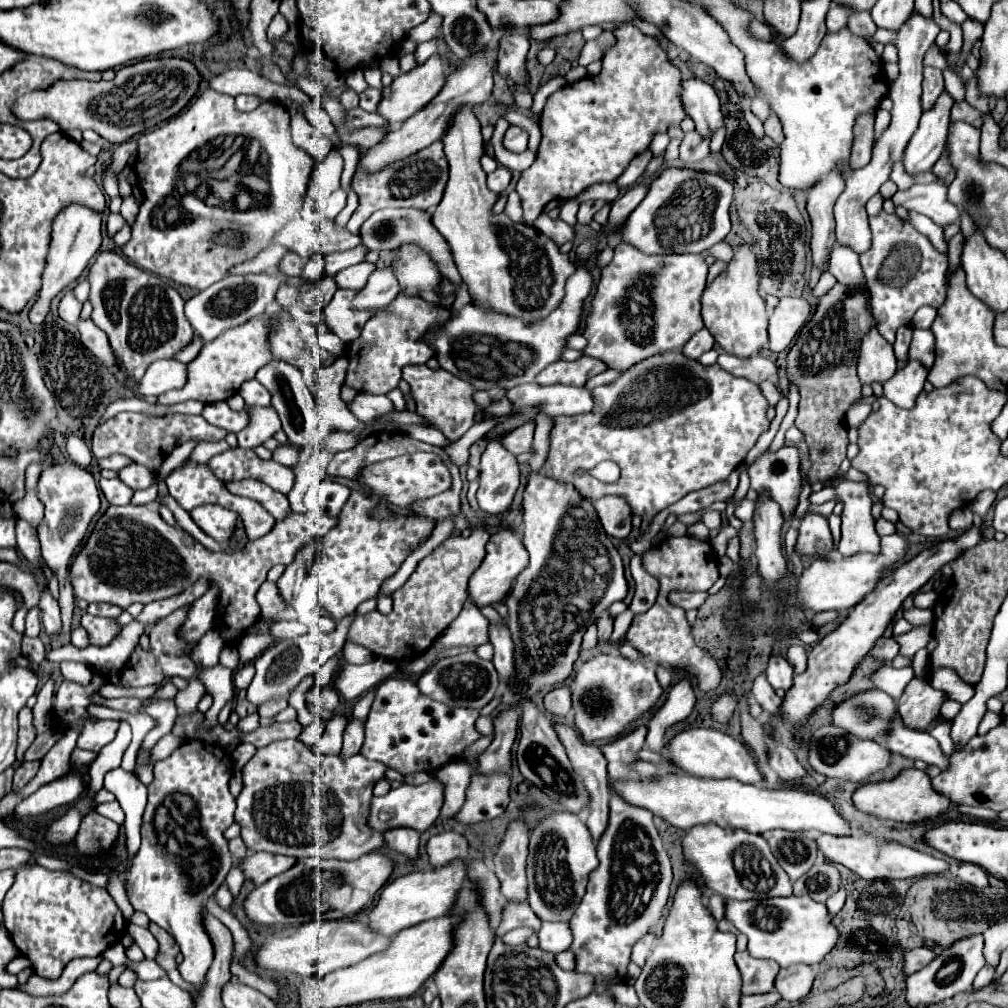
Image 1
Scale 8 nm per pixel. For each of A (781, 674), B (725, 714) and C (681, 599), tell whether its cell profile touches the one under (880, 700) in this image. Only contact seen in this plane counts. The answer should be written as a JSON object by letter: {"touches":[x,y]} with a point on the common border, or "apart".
{"A":"apart","B":"apart","C":"apart"}

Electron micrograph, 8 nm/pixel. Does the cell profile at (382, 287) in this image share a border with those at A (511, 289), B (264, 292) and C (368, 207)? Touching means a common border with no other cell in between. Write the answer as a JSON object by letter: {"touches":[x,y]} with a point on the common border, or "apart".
{"A":"apart","B":"apart","C":"apart"}

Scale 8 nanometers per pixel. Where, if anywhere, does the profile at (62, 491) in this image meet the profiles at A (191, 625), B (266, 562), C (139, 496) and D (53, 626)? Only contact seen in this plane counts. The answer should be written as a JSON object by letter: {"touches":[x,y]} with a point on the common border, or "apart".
{"A":"apart","B":{"touches":[71,563]},"C":"apart","D":{"touches":[61,617]}}

